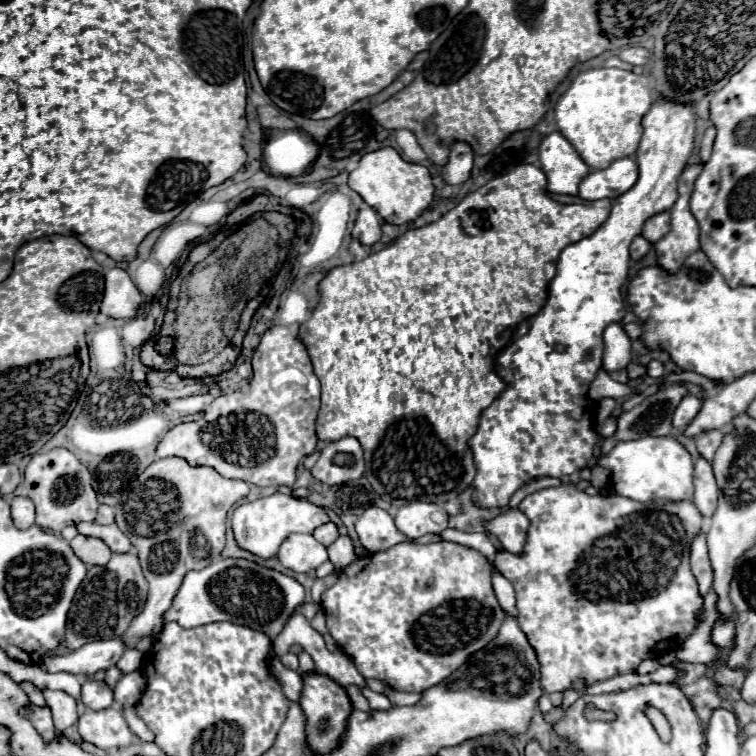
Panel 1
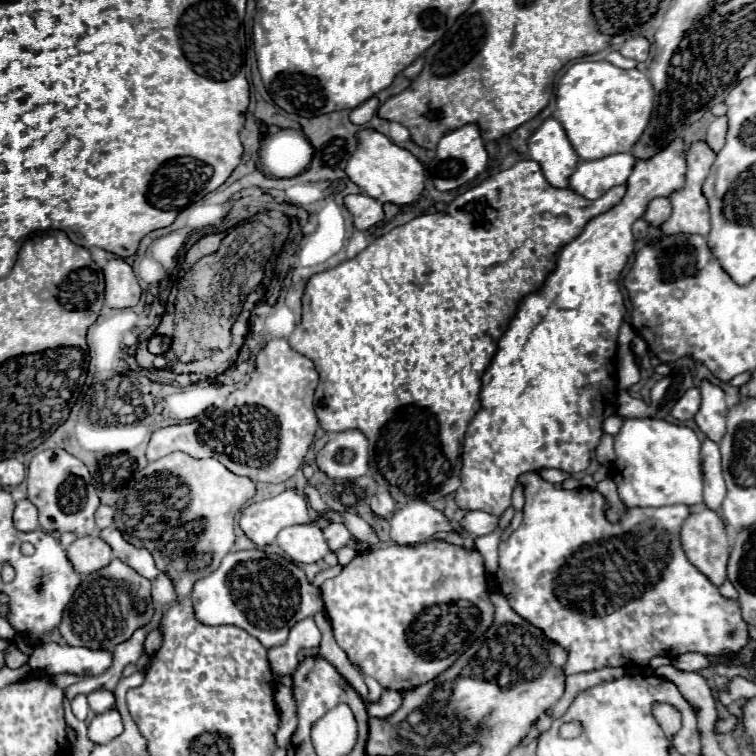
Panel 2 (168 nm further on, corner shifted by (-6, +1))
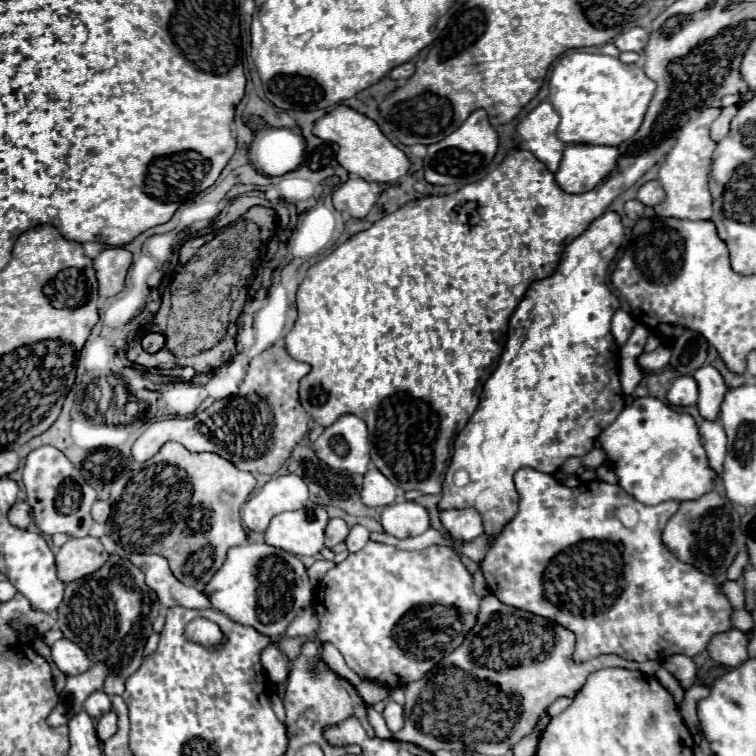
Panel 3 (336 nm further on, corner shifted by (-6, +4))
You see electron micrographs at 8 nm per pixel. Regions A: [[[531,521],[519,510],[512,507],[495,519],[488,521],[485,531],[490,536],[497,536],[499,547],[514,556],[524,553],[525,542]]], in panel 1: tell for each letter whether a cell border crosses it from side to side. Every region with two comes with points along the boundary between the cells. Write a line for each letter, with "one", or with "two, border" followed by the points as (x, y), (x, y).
A: one

